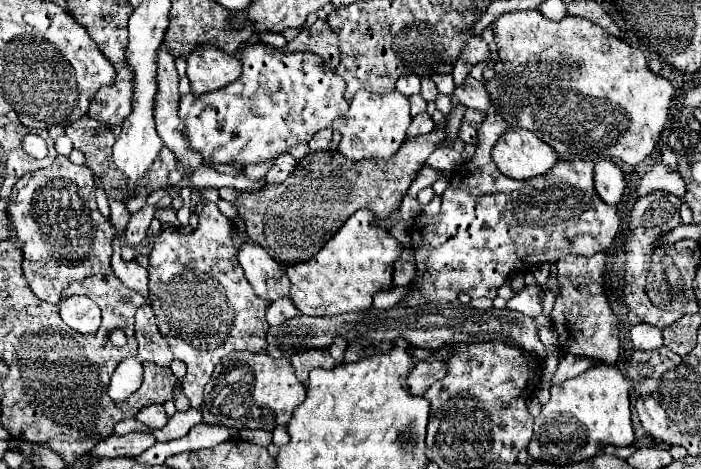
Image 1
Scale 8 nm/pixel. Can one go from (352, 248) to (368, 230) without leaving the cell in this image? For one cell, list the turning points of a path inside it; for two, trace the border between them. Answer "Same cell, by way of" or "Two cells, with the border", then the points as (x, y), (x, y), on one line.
Same cell, by way of (352, 234)

